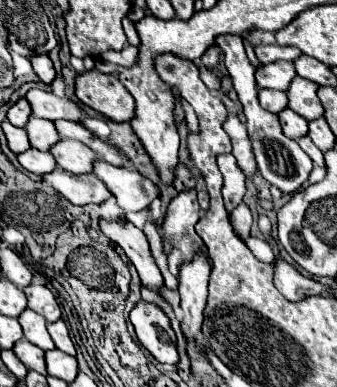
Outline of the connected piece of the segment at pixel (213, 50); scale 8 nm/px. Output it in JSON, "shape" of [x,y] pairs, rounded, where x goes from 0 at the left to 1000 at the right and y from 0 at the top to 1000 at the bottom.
{"shape":[[[626,116],[626,121],[614,121],[614,132],[596,142],[596,163],[602,163],[614,178],[638,183],[644,168],[650,168],[650,142],[656,142],[656,132],[644,127],[644,116]]]}

